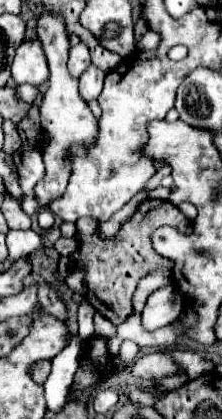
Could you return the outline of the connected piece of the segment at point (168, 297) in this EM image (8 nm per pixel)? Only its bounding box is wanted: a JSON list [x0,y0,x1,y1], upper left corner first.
[141,285,185,331]

